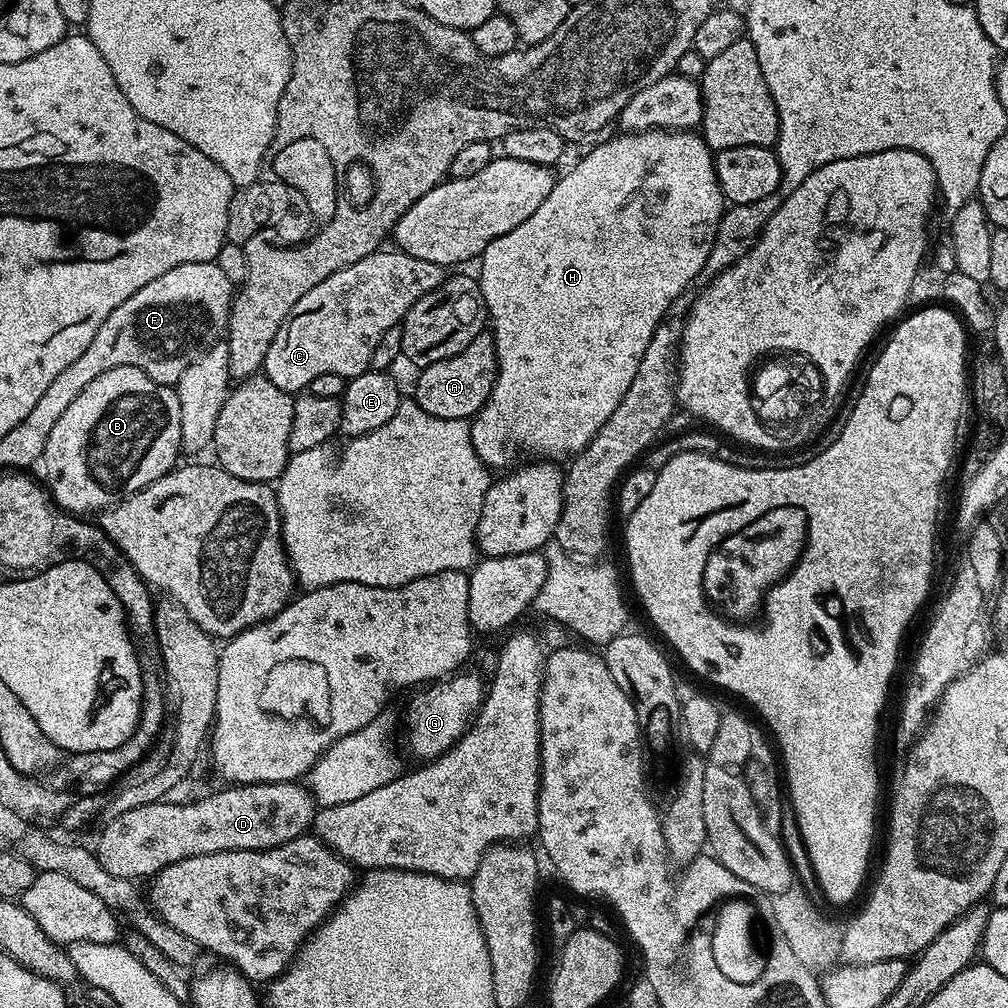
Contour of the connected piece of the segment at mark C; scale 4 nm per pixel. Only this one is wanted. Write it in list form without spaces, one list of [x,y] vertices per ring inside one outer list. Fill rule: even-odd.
[[[399,250],[384,251],[371,252],[366,258],[330,274],[326,282],[318,282],[314,290],[309,290],[302,298],[298,298],[286,322],[282,322],[282,330],[274,334],[274,342],[270,342],[270,351],[266,353],[266,362],[262,369],[262,375],[274,382],[278,390],[300,394],[321,374],[338,374],[351,378],[369,371],[374,346],[378,346],[382,334],[397,327],[410,306],[414,306],[418,298],[434,290],[446,278],[445,269],[441,265],[426,262],[422,258],[410,258],[410,254]]]

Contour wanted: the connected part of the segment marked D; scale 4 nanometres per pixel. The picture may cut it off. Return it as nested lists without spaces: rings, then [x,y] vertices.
[[[283,780],[282,782],[270,782],[269,784],[234,784],[231,786],[224,786],[221,792],[212,792],[209,796],[204,796],[201,800],[196,800],[193,804],[168,804],[172,802],[157,802],[154,804],[147,804],[146,806],[138,806],[126,810],[122,814],[112,816],[109,819],[109,824],[105,826],[100,832],[100,837],[96,840],[94,845],[94,853],[98,862],[102,864],[102,869],[109,871],[115,878],[124,878],[135,882],[142,881],[145,878],[151,878],[160,872],[166,866],[182,862],[191,856],[201,856],[202,854],[214,854],[215,852],[237,852],[238,850],[250,850],[251,852],[261,852],[267,848],[277,848],[286,842],[290,842],[294,838],[305,835],[313,827],[318,811],[318,805],[312,798],[312,793],[308,791],[303,783],[293,782],[291,780]]]

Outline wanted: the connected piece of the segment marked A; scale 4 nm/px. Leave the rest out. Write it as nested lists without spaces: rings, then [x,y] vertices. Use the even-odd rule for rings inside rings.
[[[491,331],[481,332],[474,338],[474,342],[470,342],[470,346],[466,346],[466,350],[462,350],[456,356],[447,356],[445,360],[423,365],[419,372],[414,399],[418,406],[422,406],[422,410],[426,410],[426,414],[434,414],[434,418],[471,421],[472,417],[483,408],[496,381],[496,347],[492,341]]]

